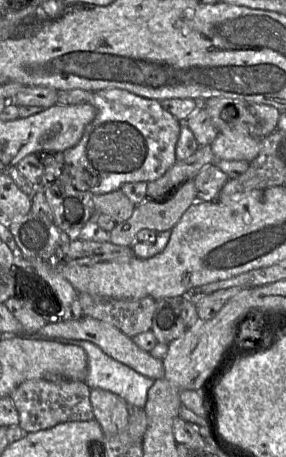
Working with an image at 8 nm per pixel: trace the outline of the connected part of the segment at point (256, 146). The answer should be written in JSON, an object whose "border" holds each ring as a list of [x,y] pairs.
{"border":[[[224,131],[218,133],[210,147],[216,160],[251,162],[260,151],[261,139],[239,132]]]}

